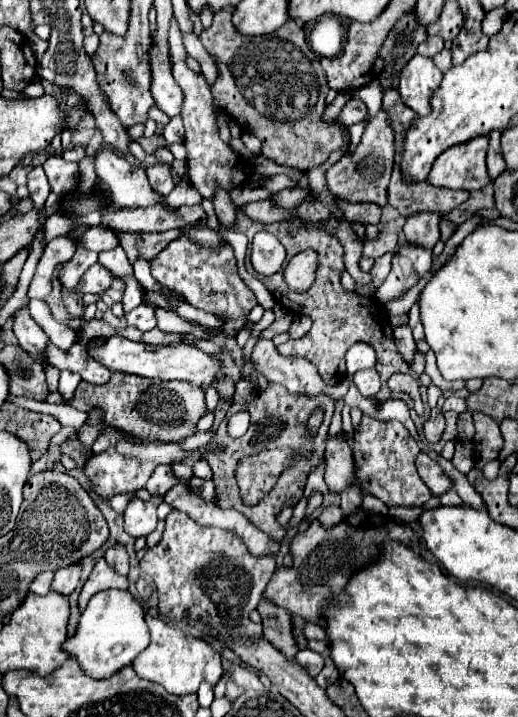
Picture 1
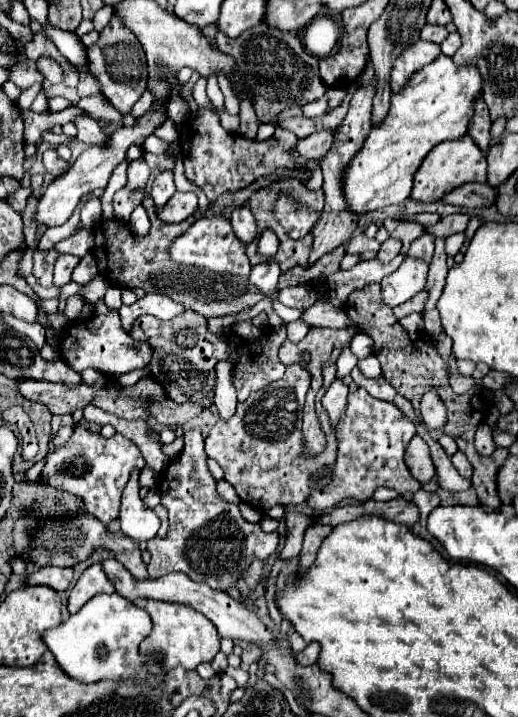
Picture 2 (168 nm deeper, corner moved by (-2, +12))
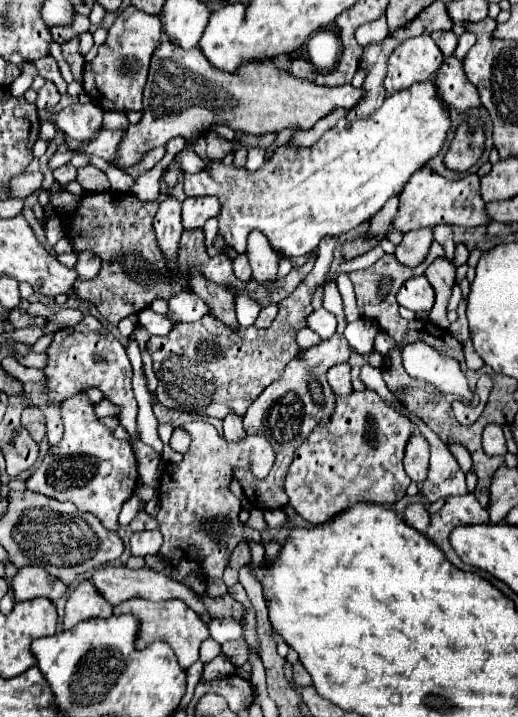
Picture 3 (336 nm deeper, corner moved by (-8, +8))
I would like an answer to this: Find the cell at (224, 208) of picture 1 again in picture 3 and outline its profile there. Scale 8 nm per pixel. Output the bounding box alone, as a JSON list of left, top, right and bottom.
[247,232,279,282]

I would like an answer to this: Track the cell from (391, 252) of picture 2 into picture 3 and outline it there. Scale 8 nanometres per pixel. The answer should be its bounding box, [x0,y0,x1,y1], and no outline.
[395,228,433,266]

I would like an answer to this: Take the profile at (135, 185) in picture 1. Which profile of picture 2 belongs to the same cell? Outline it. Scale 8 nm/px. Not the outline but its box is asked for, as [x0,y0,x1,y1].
[73,116,107,144]

